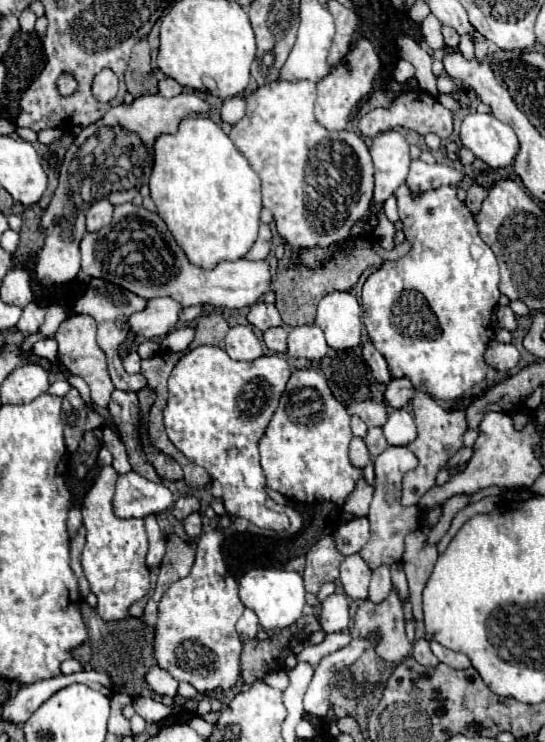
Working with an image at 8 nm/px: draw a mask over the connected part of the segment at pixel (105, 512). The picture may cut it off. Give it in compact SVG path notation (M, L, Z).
M103 466L91 490L83 498L83 524L87 530L87 544L83 548L81 566L89 580L91 592L97 596L97 612L103 620L123 620L129 616L133 602L143 598L149 590L149 568L145 566L147 534L141 518L115 518L111 498L115 492L117 472L113 466Z

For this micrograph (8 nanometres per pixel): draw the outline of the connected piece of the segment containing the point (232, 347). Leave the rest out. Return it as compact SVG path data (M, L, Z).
M233 326L225 336L227 354L233 360L255 360L263 356L263 348L259 338L255 336L251 326Z

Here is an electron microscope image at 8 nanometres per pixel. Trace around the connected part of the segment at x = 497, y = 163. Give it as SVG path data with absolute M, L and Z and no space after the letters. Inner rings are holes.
M469 114L465 116L463 124L461 124L461 146L471 150L479 160L483 160L485 164L489 164L491 168L503 168L507 164L513 162L515 154L517 154L517 136L511 130L509 124L497 120L493 114Z

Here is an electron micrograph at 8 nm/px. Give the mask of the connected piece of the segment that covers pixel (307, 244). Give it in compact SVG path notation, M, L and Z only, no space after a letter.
M275 80L253 90L247 98L247 114L233 124L231 140L249 158L263 182L263 206L271 210L279 236L293 248L331 248L351 236L351 228L367 214L373 198L373 164L367 144L349 130L329 132L313 114L315 84L309 80Z

